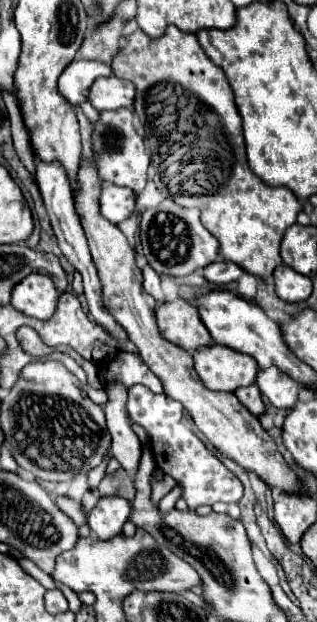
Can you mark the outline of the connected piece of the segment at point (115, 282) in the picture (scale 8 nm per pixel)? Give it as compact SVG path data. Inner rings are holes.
M82 165L78 171L78 183L80 183L80 193L76 195L76 213L80 215L80 223L86 233L92 259L98 267L104 305L110 311L110 315L126 329L130 341L138 347L142 361L162 381L164 393L184 405L184 409L192 415L196 427L224 457L236 461L242 469L256 473L272 491L284 489L284 493L288 493L292 489L300 489L300 477L292 473L292 465L282 457L282 453L276 447L276 441L266 433L260 419L252 415L236 399L234 393L210 391L196 375L192 365L192 355L172 345L158 333L156 319L154 319L156 301L142 287L142 271L136 267L134 249L126 241L124 233L114 223L110 223L100 215L98 197L100 197L102 181L96 169L92 165Z

